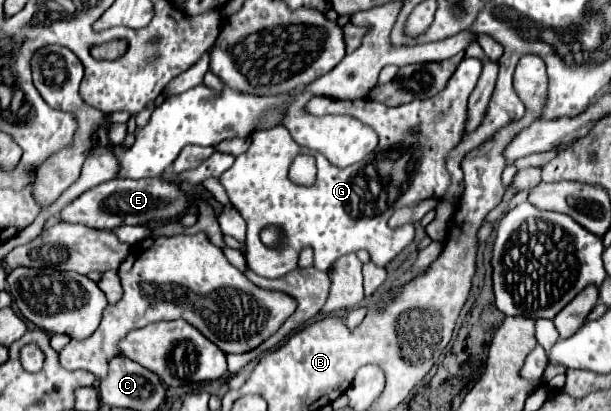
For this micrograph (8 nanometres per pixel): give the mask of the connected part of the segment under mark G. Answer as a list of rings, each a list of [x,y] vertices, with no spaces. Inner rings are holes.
[[[465,58],[455,74],[449,78],[447,86],[429,100],[415,100],[411,104],[403,104],[397,108],[387,108],[385,104],[370,98],[362,98],[353,101],[333,100],[325,96],[313,96],[305,104],[305,112],[313,116],[325,116],[325,114],[349,114],[357,120],[369,124],[379,134],[379,146],[371,156],[365,156],[359,164],[349,166],[345,170],[339,170],[335,166],[329,166],[325,158],[319,152],[311,152],[307,148],[297,146],[291,140],[291,134],[285,126],[275,126],[265,132],[255,132],[251,136],[251,146],[247,152],[235,158],[235,164],[223,172],[219,178],[225,186],[229,200],[239,214],[247,222],[247,262],[259,276],[265,278],[281,278],[283,274],[297,268],[299,252],[309,246],[315,254],[315,266],[319,270],[329,270],[333,260],[337,260],[341,254],[357,252],[357,218],[377,218],[377,214],[393,214],[395,202],[397,208],[413,206],[419,200],[425,198],[441,198],[449,186],[449,172],[445,170],[445,154],[461,140],[465,118],[467,118],[467,98],[473,92],[473,86],[477,84],[477,78],[481,74],[483,62],[477,58]],[[309,154],[317,160],[317,180],[313,186],[297,186],[287,178],[287,170],[295,156]],[[263,226],[279,226],[285,234],[285,246],[281,252],[273,252],[259,240],[259,232]]]

